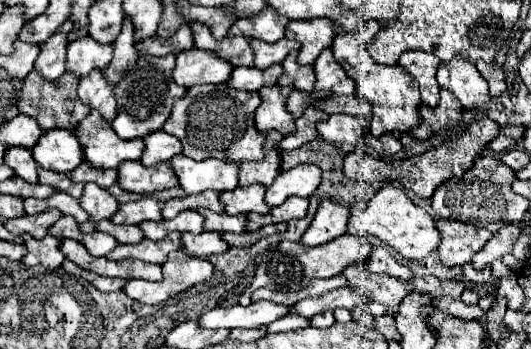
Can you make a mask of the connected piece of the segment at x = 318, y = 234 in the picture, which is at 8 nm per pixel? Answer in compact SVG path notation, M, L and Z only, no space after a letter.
M322 200L312 224L308 226L308 230L302 236L302 242L306 246L326 244L326 242L346 234L346 222L348 222L348 208L344 208L342 204L336 204L332 200Z

